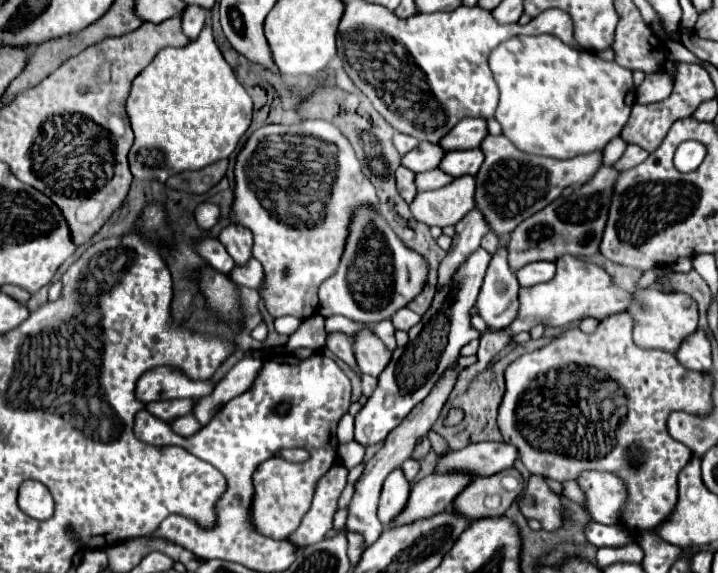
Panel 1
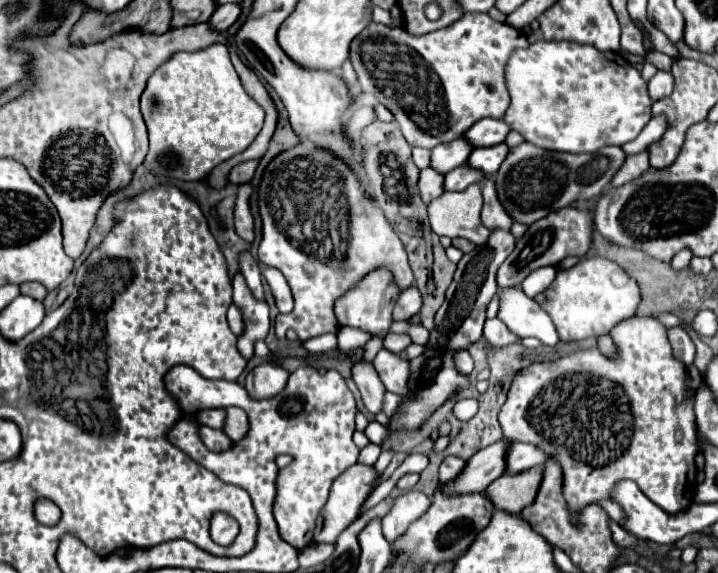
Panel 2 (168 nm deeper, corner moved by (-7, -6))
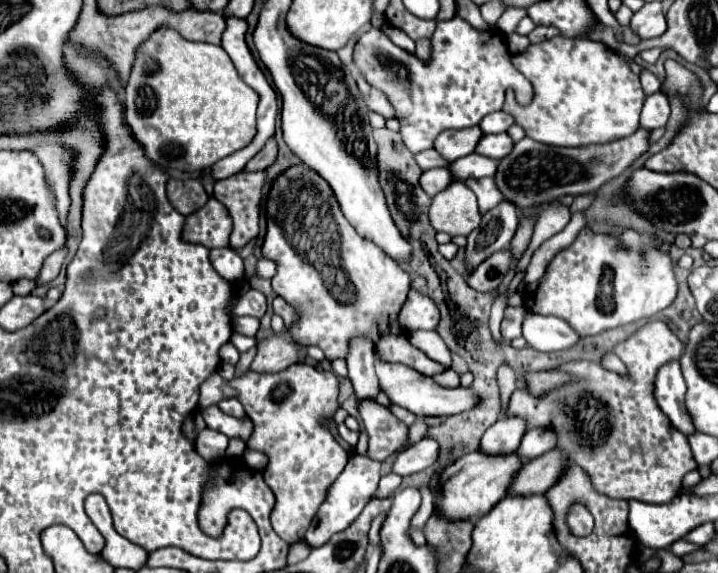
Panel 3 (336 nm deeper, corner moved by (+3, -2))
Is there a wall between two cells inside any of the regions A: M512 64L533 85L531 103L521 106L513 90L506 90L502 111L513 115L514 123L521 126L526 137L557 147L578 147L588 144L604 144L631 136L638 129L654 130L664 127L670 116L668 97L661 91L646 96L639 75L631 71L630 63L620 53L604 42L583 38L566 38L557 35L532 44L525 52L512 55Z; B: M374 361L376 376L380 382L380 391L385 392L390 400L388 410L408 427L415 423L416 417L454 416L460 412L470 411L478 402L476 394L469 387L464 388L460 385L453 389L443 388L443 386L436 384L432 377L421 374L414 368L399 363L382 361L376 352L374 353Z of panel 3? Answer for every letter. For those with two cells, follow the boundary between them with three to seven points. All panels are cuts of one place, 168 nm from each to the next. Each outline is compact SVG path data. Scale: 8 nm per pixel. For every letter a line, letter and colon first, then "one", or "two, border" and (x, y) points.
A: two, border (646, 96), (639, 114), (639, 128)
B: two, border (390, 403), (401, 405), (415, 417)

